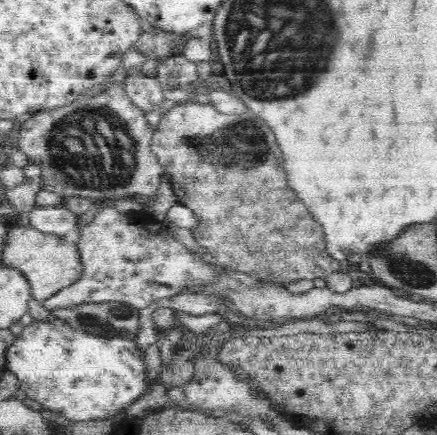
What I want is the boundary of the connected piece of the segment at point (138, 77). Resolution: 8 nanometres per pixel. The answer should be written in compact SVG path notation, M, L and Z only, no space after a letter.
M142 67L131 68L131 74L123 82L124 89L131 102L144 112L160 114L159 106L163 104L163 86L157 77L147 77Z

